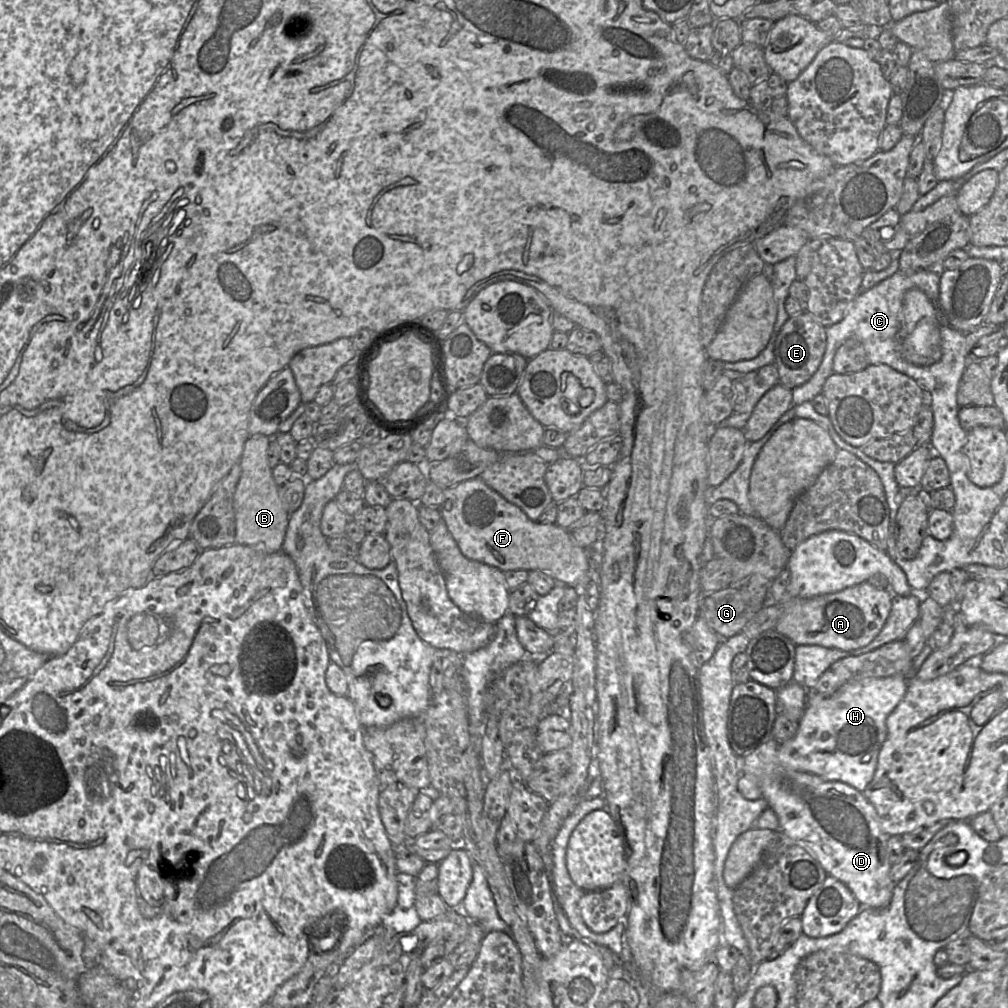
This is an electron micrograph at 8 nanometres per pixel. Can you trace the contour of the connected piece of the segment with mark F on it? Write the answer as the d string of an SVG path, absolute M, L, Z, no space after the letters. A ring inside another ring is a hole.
M480 478L465 480L444 489L443 502L439 511L460 551L468 559L485 563L502 572L518 569L544 571L551 575L556 582L580 590L585 590L592 581L586 550L571 540L566 529L557 524L532 521L518 506L507 501Z

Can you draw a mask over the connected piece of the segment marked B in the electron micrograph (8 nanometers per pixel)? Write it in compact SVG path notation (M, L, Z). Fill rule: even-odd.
M256 434L246 440L237 462L241 466L241 476L233 495L234 543L263 549L269 553L281 550L290 516L278 492L273 469L268 463L267 451L271 439L272 437Z

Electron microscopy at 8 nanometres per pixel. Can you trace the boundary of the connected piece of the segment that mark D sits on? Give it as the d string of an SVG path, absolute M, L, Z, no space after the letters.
M771 738L745 754L742 760L744 774L752 774L758 778L761 797L768 802L768 808L775 812L779 830L808 849L827 875L843 882L850 889L861 907L881 909L888 906L897 883L890 878L892 865L885 850L886 841L890 836L881 830L873 805L862 792L844 782L825 780L818 775L783 766L777 757L778 745L779 743Z

